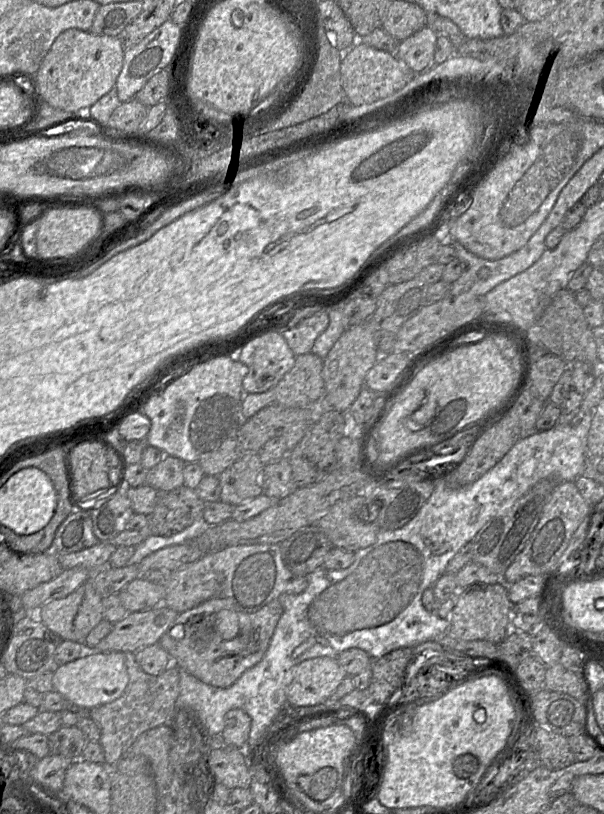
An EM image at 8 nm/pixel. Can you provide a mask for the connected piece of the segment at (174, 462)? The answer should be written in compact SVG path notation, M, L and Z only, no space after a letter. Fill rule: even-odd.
M168 456L148 470L145 484L160 493L177 489L184 485L184 465L180 459Z

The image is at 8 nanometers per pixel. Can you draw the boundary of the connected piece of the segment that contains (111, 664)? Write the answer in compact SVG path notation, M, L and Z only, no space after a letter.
M88 650L78 659L58 666L53 673L53 690L72 704L92 709L118 699L129 682L125 653Z

